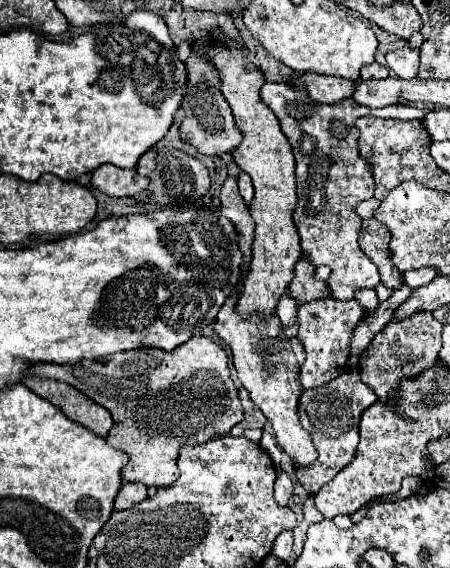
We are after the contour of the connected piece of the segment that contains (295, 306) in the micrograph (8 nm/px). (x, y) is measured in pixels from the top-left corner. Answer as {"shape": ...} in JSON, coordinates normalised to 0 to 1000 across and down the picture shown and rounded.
{"shape":[[[629,516],[624,526],[616,530],[616,544],[611,551],[620,555],[624,569],[629,569],[629,583],[642,590],[642,593],[656,593],[660,590],[660,548],[664,548],[664,533],[660,526],[651,526],[642,516]]]}

